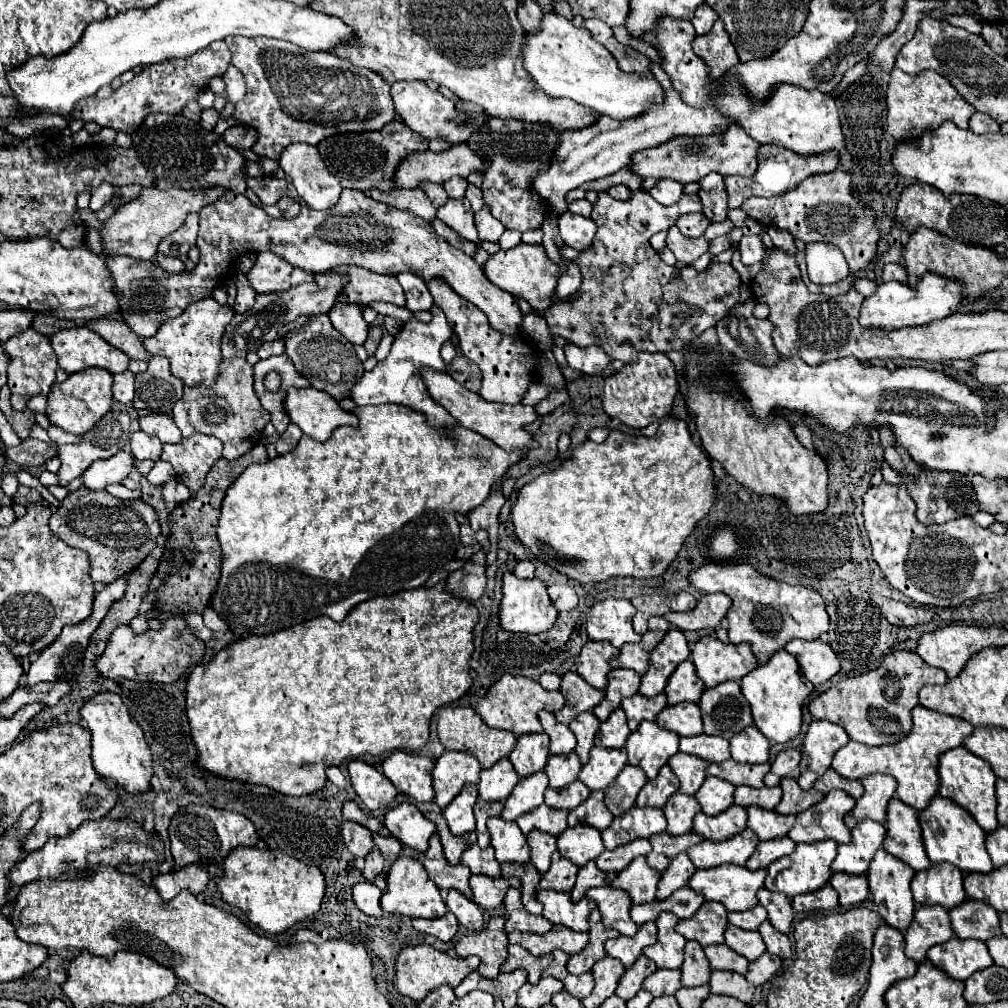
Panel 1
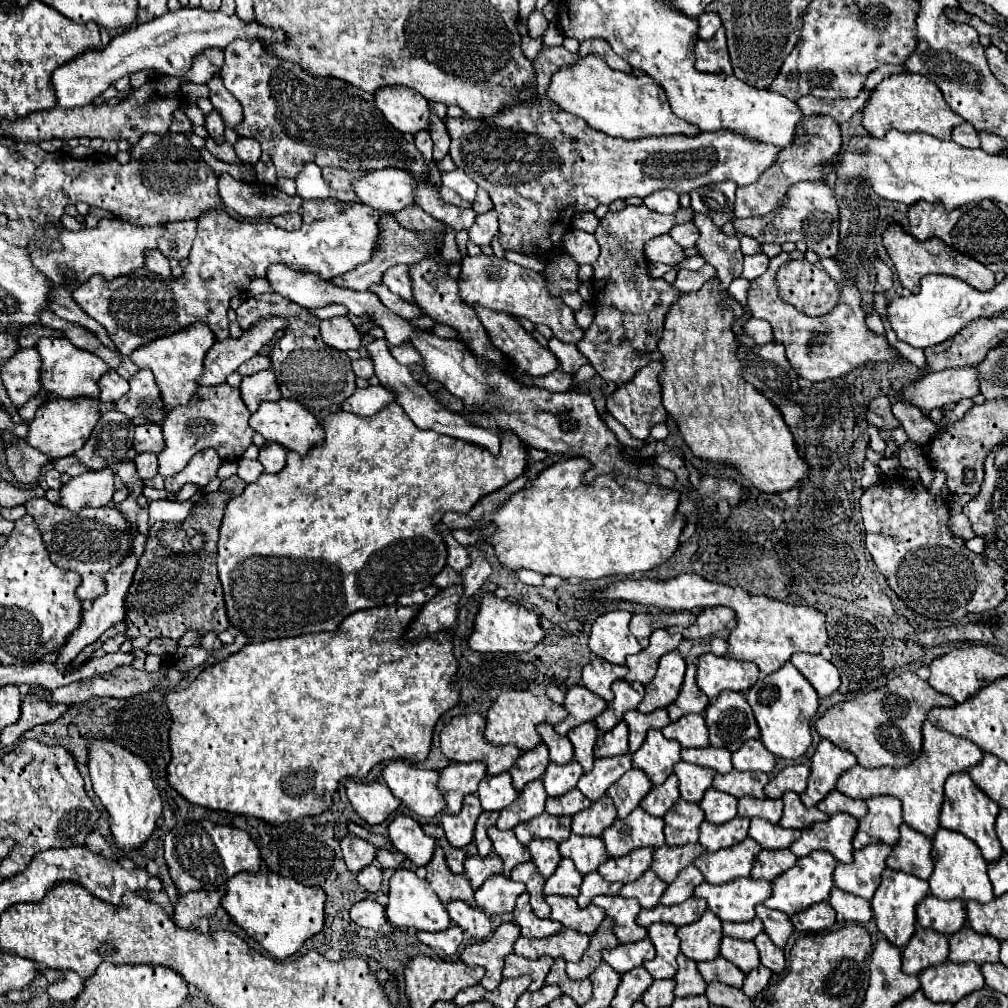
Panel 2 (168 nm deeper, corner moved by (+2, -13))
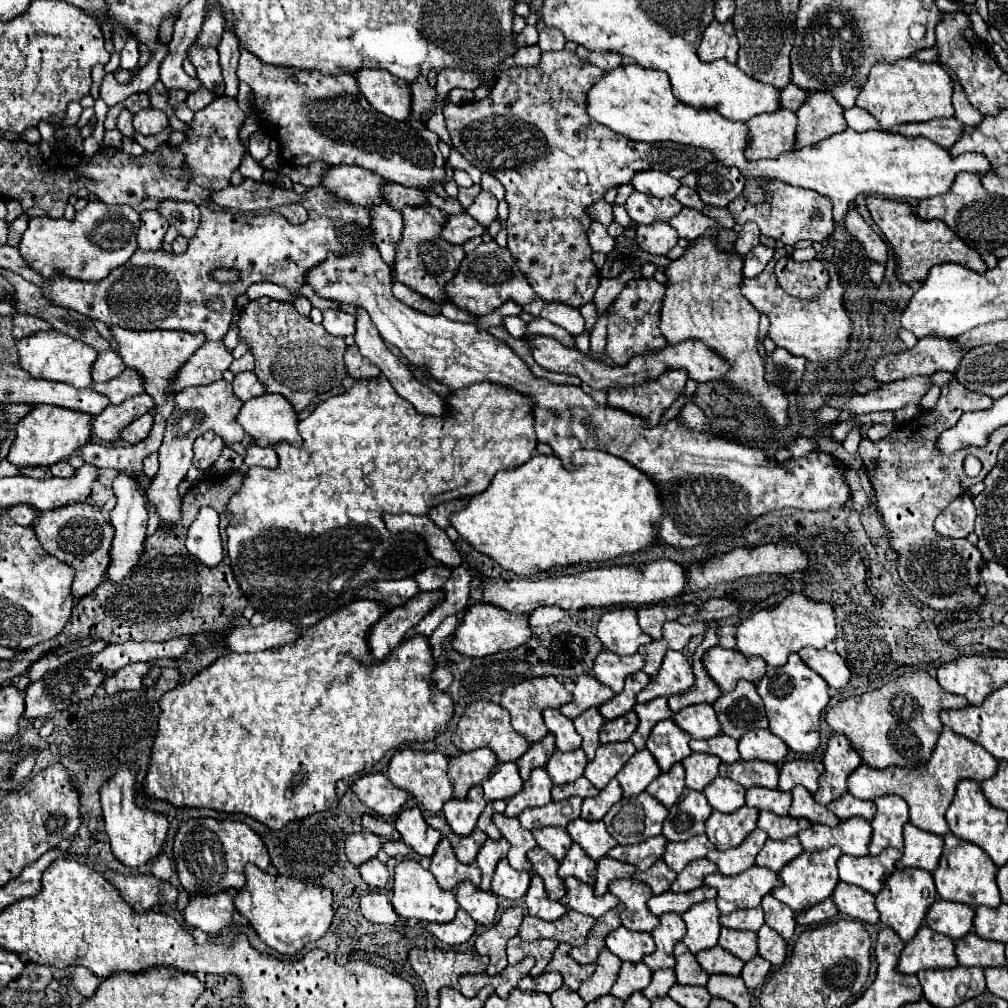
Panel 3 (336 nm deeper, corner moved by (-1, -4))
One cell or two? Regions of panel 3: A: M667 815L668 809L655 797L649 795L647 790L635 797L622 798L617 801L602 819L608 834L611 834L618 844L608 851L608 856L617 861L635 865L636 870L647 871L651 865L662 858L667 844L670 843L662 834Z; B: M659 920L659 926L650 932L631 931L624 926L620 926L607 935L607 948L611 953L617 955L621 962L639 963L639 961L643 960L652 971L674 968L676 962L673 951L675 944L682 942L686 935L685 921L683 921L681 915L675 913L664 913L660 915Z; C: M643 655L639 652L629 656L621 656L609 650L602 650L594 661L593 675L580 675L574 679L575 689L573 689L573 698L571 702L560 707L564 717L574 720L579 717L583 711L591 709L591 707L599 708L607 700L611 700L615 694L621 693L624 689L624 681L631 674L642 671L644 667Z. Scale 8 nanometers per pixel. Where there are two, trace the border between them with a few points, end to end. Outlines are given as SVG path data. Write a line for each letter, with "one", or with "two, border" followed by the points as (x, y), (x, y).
A: two, border (662, 834), (635, 844), (618, 845)
B: two, border (650, 932), (655, 948), (653, 952), (647, 954), (643, 959)
C: two, border (592, 675), (604, 684), (616, 693)

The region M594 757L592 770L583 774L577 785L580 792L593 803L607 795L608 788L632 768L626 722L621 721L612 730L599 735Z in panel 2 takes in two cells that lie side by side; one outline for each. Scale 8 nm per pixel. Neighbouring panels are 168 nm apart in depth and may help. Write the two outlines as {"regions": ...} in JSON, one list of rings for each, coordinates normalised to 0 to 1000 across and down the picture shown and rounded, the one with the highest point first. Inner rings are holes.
{"regions":[[[[614,716],[607,724],[596,727],[589,741],[589,751],[608,752],[624,748],[624,725],[621,716]]],[[[626,747],[608,752],[590,753],[587,764],[576,770],[572,782],[589,797],[602,789],[603,782],[626,762]]]]}

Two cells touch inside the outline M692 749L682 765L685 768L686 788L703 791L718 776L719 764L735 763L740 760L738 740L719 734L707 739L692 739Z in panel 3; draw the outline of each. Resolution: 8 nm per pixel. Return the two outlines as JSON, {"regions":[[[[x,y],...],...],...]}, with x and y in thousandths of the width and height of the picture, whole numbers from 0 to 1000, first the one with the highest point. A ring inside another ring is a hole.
{"regions":[[[[719,728],[695,734],[687,733],[684,740],[687,746],[710,749],[716,757],[725,758],[734,754],[732,734]]],[[[686,746],[677,759],[680,762],[681,782],[697,785],[712,770],[716,755],[710,749]]]]}

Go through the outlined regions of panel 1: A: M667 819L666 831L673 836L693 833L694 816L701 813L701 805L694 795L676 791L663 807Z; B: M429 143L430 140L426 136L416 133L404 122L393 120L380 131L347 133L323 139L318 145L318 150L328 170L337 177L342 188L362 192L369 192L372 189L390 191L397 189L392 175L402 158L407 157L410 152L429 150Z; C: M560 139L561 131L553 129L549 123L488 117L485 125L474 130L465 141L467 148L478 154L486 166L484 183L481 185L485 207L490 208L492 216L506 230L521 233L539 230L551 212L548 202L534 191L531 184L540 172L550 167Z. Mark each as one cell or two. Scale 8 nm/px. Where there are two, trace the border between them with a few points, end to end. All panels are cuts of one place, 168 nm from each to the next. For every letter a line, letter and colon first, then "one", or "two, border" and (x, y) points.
A: one
B: one
C: one

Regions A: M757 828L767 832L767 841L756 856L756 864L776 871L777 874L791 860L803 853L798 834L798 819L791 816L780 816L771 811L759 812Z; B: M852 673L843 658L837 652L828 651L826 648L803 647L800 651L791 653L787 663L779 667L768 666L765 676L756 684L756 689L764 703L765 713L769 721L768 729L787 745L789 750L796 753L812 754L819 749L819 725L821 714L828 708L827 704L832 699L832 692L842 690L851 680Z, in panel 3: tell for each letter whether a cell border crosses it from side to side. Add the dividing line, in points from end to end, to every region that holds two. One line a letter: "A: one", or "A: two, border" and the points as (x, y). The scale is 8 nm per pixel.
A: two, border (797, 836), (791, 835), (784, 839), (768, 838)
B: two, border (798, 652), (800, 659), (824, 680), (831, 692)

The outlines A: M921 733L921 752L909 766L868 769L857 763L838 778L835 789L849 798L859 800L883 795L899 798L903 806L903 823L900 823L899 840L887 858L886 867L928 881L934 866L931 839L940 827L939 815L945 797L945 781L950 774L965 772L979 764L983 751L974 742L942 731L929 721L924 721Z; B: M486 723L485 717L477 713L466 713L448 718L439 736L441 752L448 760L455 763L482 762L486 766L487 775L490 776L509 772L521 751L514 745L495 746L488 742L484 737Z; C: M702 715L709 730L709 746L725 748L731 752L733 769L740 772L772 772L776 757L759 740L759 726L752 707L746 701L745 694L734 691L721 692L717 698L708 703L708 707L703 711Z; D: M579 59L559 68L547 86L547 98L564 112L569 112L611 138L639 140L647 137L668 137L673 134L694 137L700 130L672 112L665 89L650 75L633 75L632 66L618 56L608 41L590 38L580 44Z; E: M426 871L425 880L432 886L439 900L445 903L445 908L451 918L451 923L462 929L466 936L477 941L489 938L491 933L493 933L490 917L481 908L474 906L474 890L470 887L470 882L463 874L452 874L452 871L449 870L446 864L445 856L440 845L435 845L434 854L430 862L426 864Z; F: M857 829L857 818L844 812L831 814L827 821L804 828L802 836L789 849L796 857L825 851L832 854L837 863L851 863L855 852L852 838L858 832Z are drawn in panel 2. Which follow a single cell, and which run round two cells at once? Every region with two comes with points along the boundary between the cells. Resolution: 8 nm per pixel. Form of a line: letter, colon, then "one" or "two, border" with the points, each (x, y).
A: two, border (903, 823), (907, 823), (924, 833), (930, 839)
B: one
C: two, border (758, 739), (747, 739), (731, 753)
D: two, border (579, 57), (586, 54), (596, 54), (614, 69), (632, 74)
E: two, border (445, 903), (454, 899), (460, 899), (468, 904), (473, 904)
F: one

